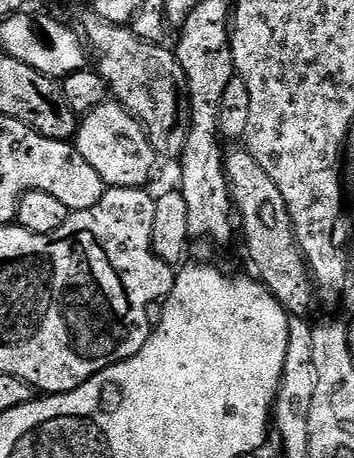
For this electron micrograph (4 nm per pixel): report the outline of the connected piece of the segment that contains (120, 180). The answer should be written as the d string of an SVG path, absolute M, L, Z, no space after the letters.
M116 102L99 104L80 117L75 147L87 166L110 188L145 188L153 176L153 167L159 163L143 125Z

